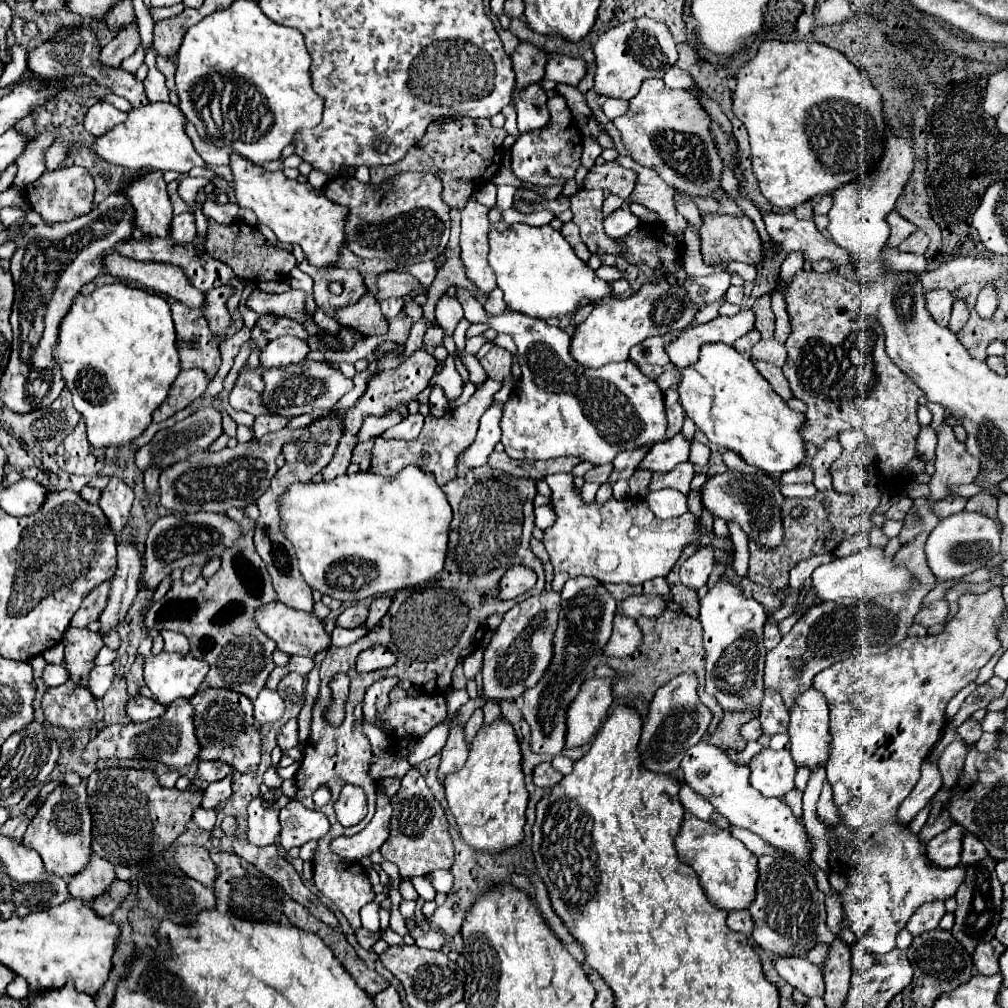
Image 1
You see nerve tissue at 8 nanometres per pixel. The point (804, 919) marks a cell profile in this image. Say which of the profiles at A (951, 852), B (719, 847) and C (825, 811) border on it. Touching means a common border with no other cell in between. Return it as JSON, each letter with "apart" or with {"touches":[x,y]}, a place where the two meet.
{"A":"apart","B":{"touches":[756,884]},"C":"apart"}

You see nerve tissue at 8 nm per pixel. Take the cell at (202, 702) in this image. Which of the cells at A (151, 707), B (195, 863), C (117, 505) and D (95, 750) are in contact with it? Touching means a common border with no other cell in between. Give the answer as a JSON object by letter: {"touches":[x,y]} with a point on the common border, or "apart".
{"A":"apart","B":"apart","C":"apart","D":{"touches":[195,728]}}

